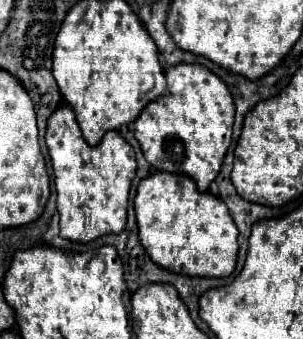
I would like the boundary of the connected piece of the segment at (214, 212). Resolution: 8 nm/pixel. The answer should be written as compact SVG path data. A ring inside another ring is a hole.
M157 171L145 177L135 195L135 215L139 239L149 257L175 273L191 277L227 277L237 263L237 227L227 205L211 195L201 193L187 175Z

